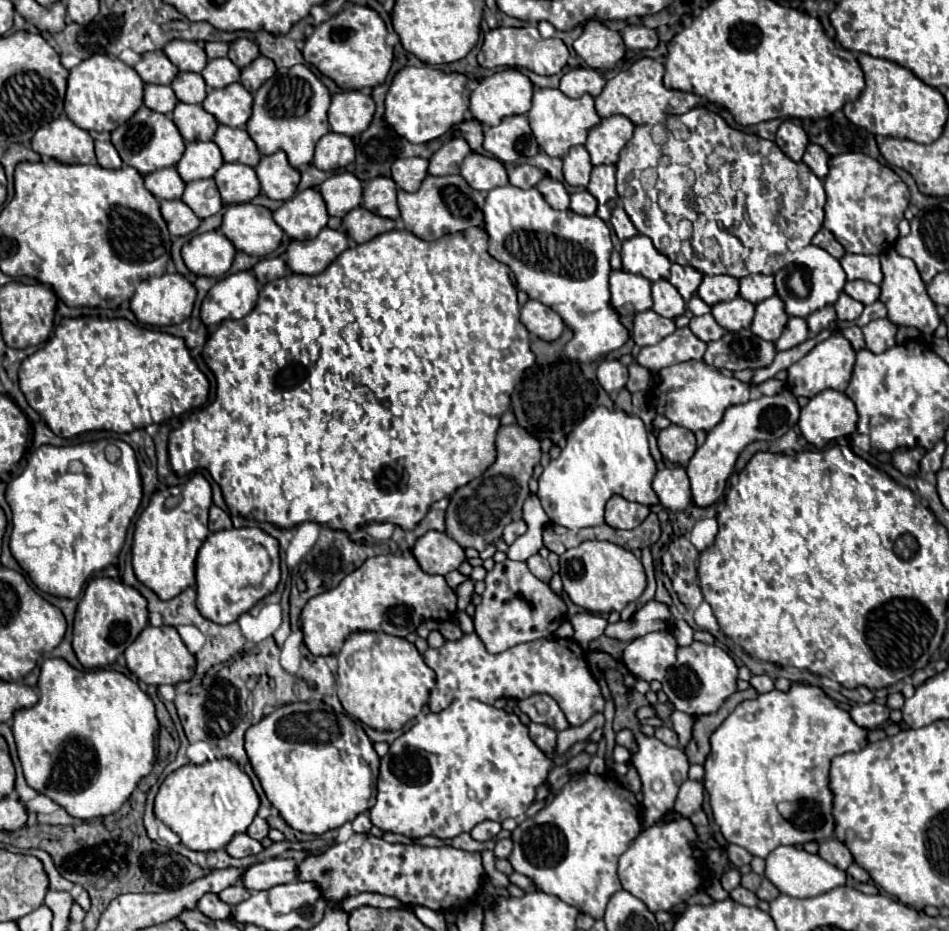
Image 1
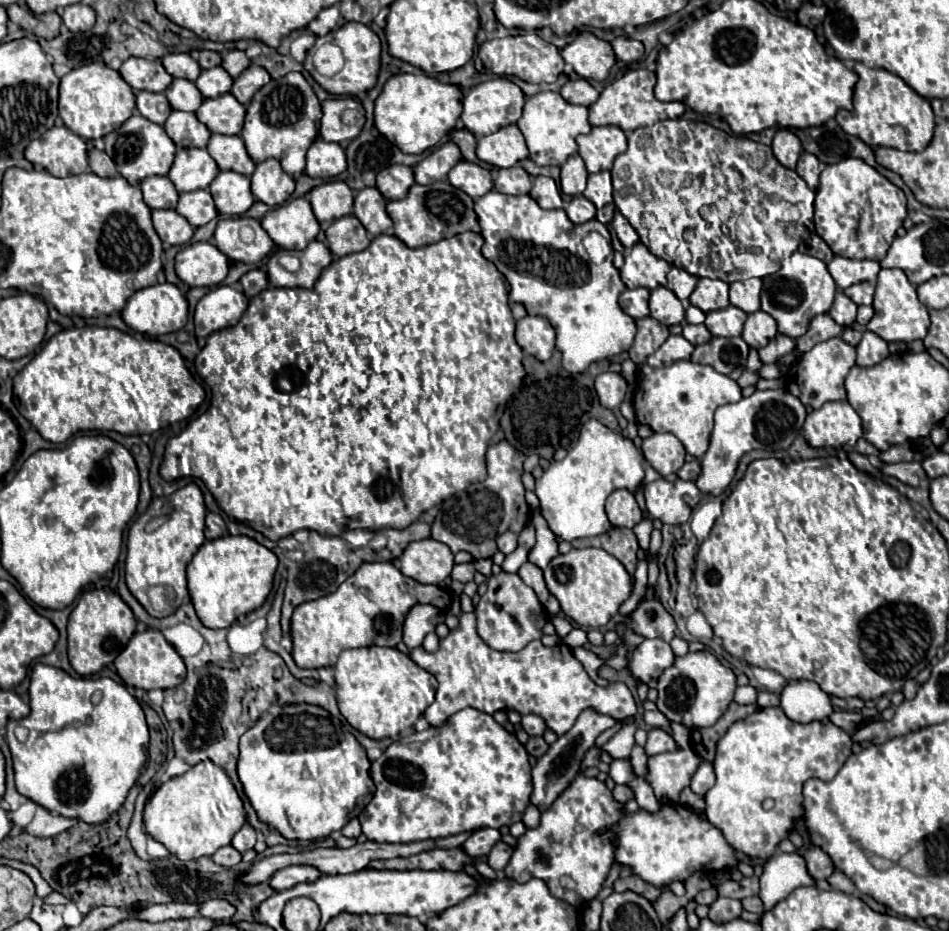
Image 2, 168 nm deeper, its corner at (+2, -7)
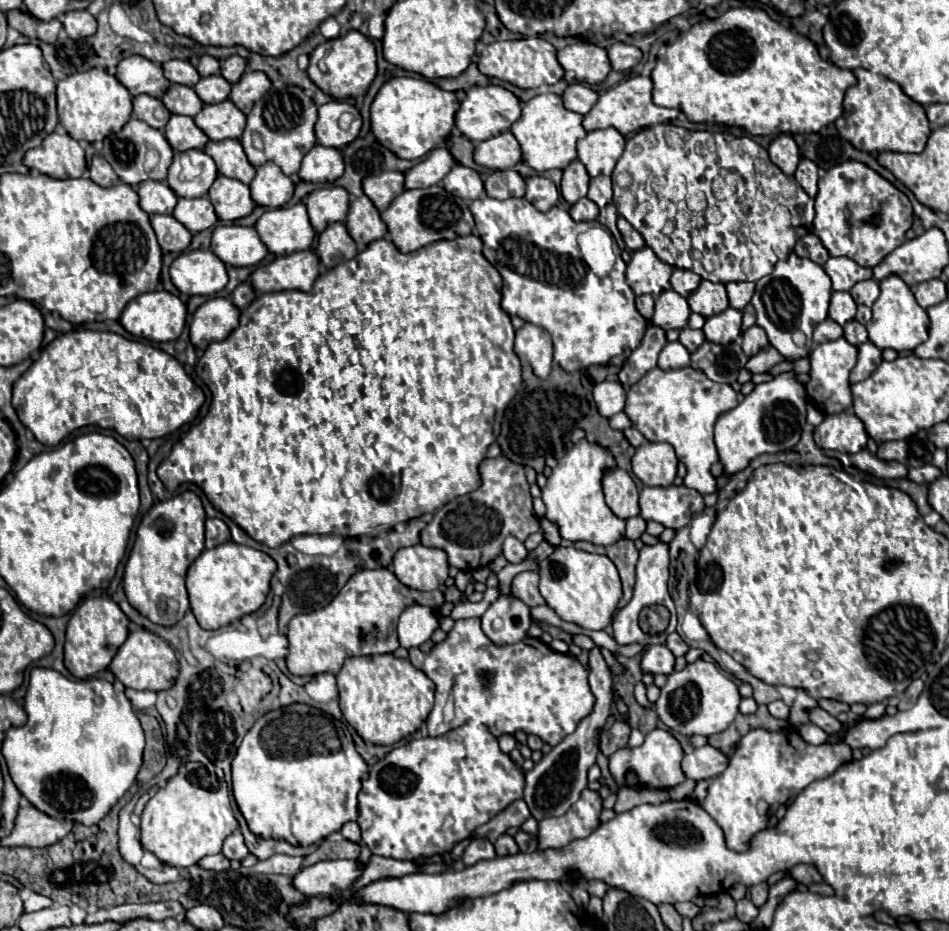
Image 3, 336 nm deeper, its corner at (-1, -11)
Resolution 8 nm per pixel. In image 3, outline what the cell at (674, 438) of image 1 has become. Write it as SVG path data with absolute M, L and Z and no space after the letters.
M644 442L632 456L632 472L646 486L670 486L676 478L678 458L668 444Z

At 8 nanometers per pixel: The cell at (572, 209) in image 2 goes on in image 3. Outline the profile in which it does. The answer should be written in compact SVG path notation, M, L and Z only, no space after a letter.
M582 198L570 206L570 216L576 222L592 222L598 218L598 206L590 198Z

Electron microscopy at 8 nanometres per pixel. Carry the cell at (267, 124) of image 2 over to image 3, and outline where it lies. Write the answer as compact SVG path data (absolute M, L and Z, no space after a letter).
M272 86L264 98L260 98L250 114L248 124L242 134L242 148L252 166L262 166L274 162L282 168L286 176L296 174L306 152L316 144L314 124L318 118L318 108L298 86Z

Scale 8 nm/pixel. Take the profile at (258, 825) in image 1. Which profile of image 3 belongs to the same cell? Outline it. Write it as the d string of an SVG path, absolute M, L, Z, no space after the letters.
M240 830L232 832L224 844L222 844L222 854L228 858L228 860L242 860L248 856L248 848L244 844L244 838L240 834Z

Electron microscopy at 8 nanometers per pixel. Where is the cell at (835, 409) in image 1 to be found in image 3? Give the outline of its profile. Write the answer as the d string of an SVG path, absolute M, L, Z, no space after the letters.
M840 412L840 414L828 414L824 418L824 422L820 426L816 426L814 442L822 450L856 454L866 448L868 434L858 416Z

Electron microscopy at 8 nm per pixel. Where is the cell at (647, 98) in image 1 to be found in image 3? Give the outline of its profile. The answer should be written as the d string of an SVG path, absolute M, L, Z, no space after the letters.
M634 76L634 78L628 78L628 80L622 80L616 88L610 88L606 90L598 102L594 104L594 108L584 114L584 120L582 120L582 126L590 132L590 130L600 130L600 128L616 128L622 136L630 134L630 132L636 132L640 128L646 128L646 126L652 126L652 124L660 124L660 122L672 122L676 120L680 112L674 110L674 108L662 108L662 106L656 106L652 102L652 80L646 78L646 76Z

